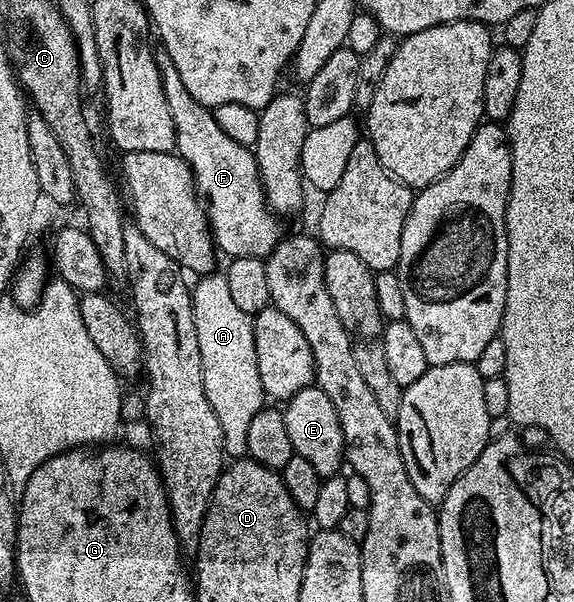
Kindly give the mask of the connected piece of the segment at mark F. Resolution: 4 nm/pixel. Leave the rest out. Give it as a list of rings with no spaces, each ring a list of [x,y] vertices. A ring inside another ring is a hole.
[[[155,50],[155,62],[159,65],[165,102],[169,104],[169,114],[173,116],[175,150],[191,169],[218,253],[228,254],[231,260],[267,259],[281,239],[280,219],[268,209],[254,149],[237,144],[237,140],[221,132],[212,107],[202,106],[189,96],[189,88],[181,84],[181,75],[177,73],[177,68],[173,68],[173,60],[166,50]]]

